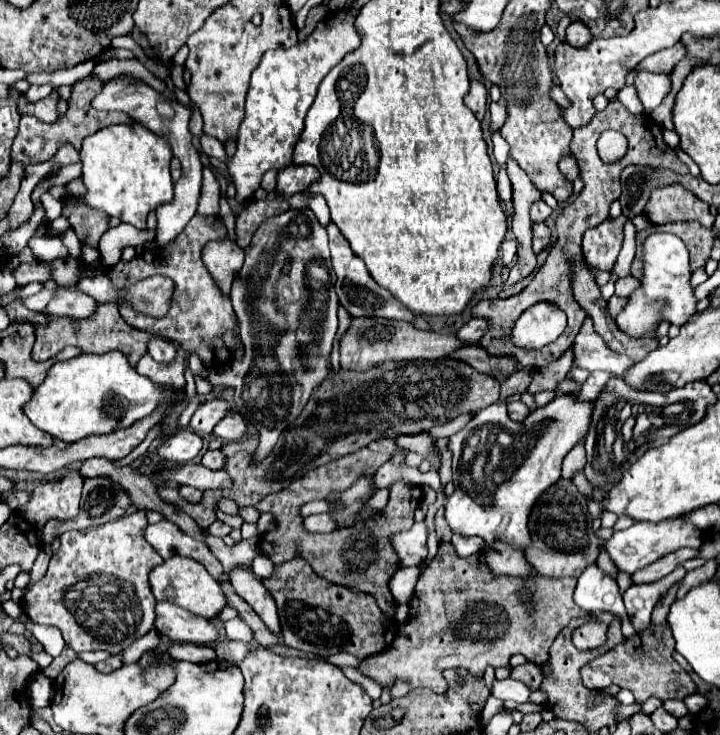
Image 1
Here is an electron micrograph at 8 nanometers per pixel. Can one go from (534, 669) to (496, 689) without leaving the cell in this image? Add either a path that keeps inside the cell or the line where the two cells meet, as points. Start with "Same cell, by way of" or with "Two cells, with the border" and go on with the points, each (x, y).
Two cells, with the border (511, 675), (515, 680), (524, 682), (532, 691)

